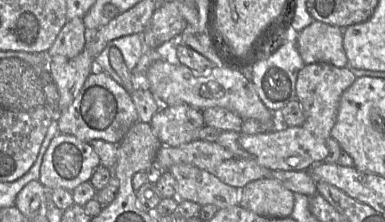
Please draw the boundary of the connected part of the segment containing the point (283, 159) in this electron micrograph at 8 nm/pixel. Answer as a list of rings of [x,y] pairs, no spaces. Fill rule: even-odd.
[[[330,63],[305,64],[296,79],[296,96],[304,112],[305,121],[300,126],[277,126],[274,130],[254,135],[236,131],[221,131],[216,142],[233,154],[250,159],[271,171],[309,170],[323,163],[328,155],[327,139],[336,122],[339,102],[356,76],[349,66],[336,67]]]

